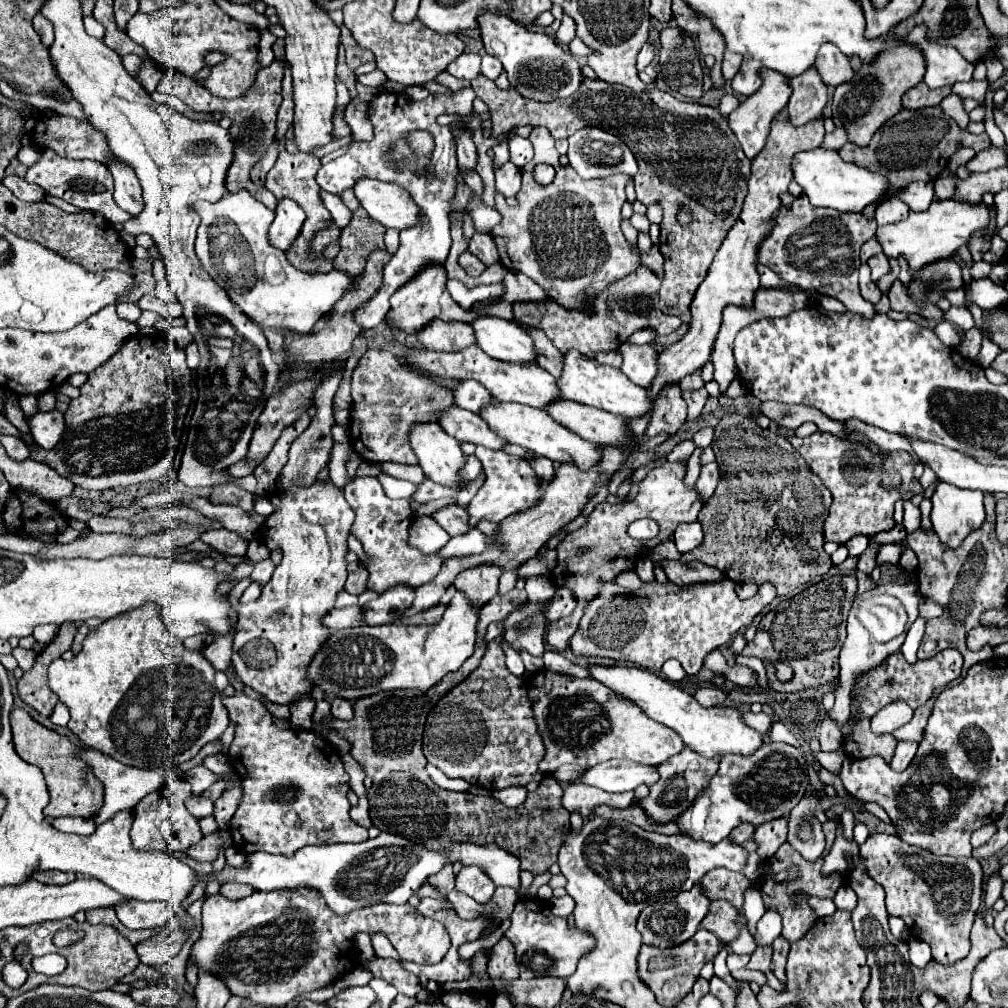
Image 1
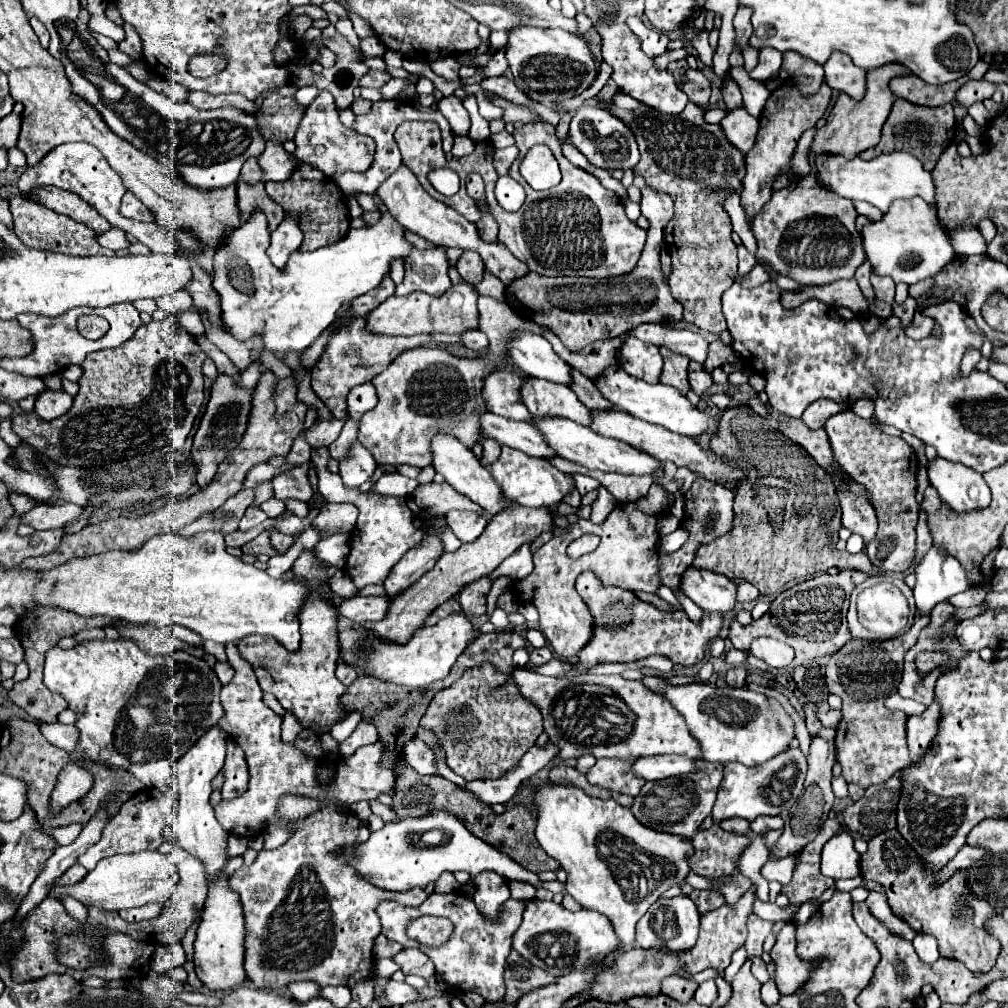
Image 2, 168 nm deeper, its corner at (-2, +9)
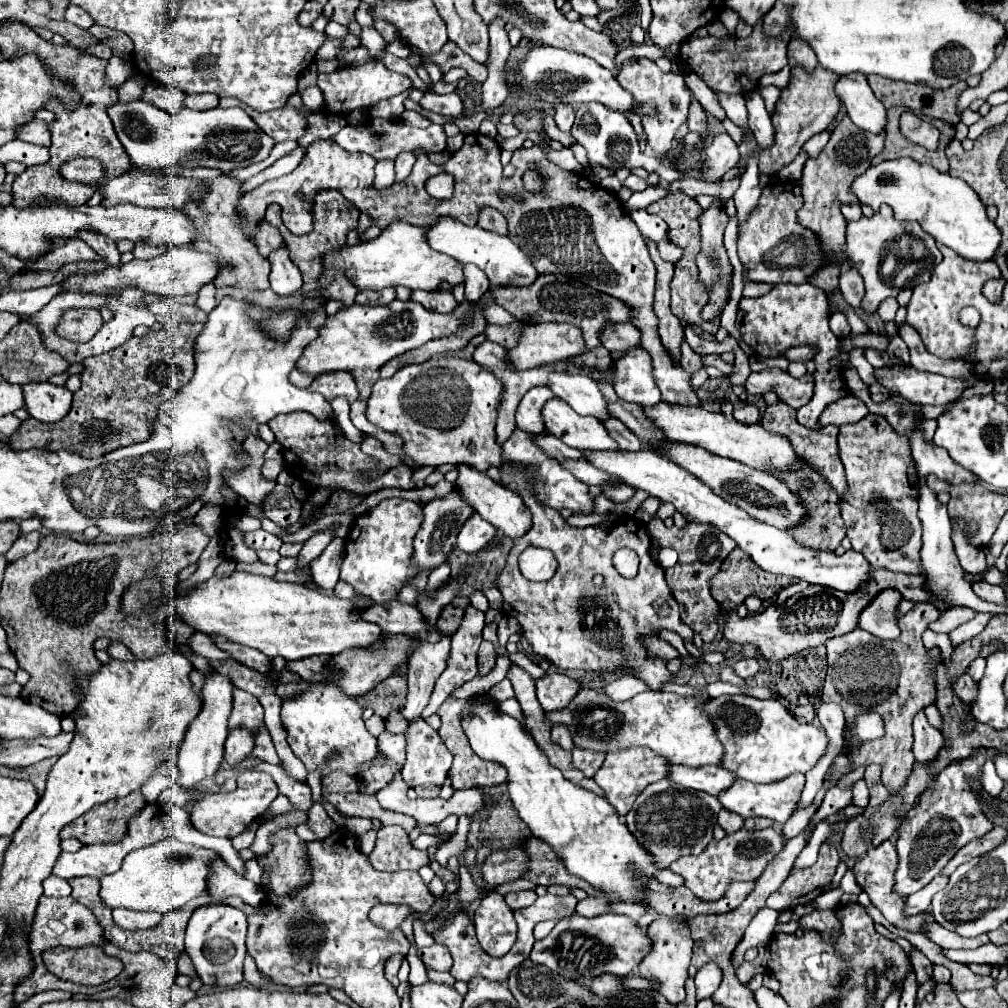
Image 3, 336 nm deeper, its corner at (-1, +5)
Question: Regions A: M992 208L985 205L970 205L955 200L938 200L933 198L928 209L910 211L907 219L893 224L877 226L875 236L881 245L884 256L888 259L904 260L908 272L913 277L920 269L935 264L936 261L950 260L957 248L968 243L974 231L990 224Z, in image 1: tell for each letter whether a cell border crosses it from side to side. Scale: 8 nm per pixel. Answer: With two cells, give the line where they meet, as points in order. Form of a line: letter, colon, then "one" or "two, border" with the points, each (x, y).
A: one

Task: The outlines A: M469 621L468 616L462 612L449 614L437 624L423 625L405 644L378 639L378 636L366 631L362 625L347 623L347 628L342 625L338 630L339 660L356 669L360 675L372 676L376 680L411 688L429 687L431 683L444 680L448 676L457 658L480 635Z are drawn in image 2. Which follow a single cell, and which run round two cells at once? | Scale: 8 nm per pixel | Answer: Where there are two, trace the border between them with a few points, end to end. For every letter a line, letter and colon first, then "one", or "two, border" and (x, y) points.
A: one

